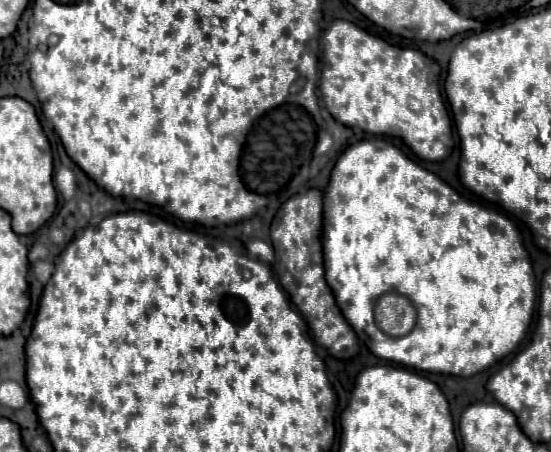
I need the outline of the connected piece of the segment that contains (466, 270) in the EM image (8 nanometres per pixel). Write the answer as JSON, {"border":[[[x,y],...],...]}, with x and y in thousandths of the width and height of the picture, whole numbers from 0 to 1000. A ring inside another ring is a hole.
{"border":[[[673,305],[673,310],[655,310],[641,323],[633,323],[612,354],[604,381],[601,381],[601,398],[590,425],[590,473],[586,473],[586,566],[590,566],[590,615],[593,628],[601,633],[601,642],[608,646],[612,673],[623,690],[623,699],[630,704],[630,712],[644,726],[644,735],[652,735],[648,743],[666,761],[666,770],[699,796],[721,801],[735,814],[746,819],[760,819],[760,823],[800,823],[800,827],[826,827],[826,832],[858,832],[880,814],[887,814],[891,805],[898,805],[902,796],[909,796],[913,788],[920,788],[924,779],[931,779],[938,770],[938,761],[949,752],[964,704],[967,704],[967,681],[971,681],[971,606],[967,606],[967,588],[964,588],[964,571],[949,544],[949,527],[946,513],[938,504],[938,496],[920,482],[909,465],[898,460],[884,460],[877,451],[844,442],[833,425],[826,425],[811,403],[804,403],[797,389],[789,389],[786,381],[764,372],[760,363],[753,363],[753,354],[746,354],[721,319],[713,319],[710,310],[699,305]],[[702,646],[724,646],[731,655],[739,655],[753,681],[760,681],[760,699],[757,699],[757,717],[753,726],[731,743],[731,748],[710,748],[699,735],[691,735],[681,721],[677,708],[677,681],[688,655],[702,650]]]}

